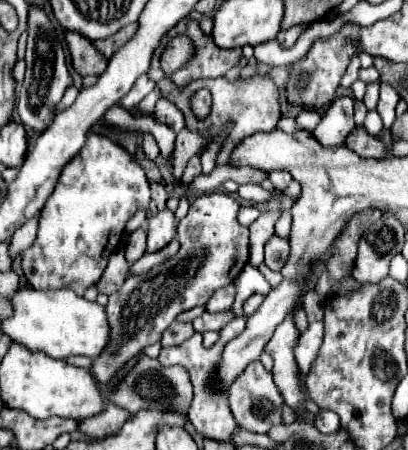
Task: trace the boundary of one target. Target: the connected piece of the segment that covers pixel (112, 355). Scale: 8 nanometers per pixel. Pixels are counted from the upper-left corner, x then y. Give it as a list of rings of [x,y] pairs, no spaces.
[[[204,193],[204,195],[196,197],[190,203],[186,217],[178,223],[180,253],[174,255],[172,259],[152,267],[148,273],[138,273],[138,275],[130,273],[126,277],[124,285],[120,287],[120,291],[116,293],[116,299],[114,299],[114,295],[110,295],[110,301],[106,305],[106,315],[108,315],[108,323],[110,323],[110,343],[106,345],[106,351],[102,351],[102,355],[98,355],[98,359],[94,359],[92,369],[90,369],[94,379],[98,381],[100,391],[110,391],[112,381],[118,375],[118,371],[130,359],[140,355],[146,345],[160,341],[164,329],[170,327],[170,323],[178,317],[180,311],[188,311],[192,307],[206,305],[214,291],[226,287],[228,283],[232,283],[238,277],[238,273],[242,271],[242,267],[248,261],[248,229],[236,221],[238,207],[240,205],[226,193]]]

